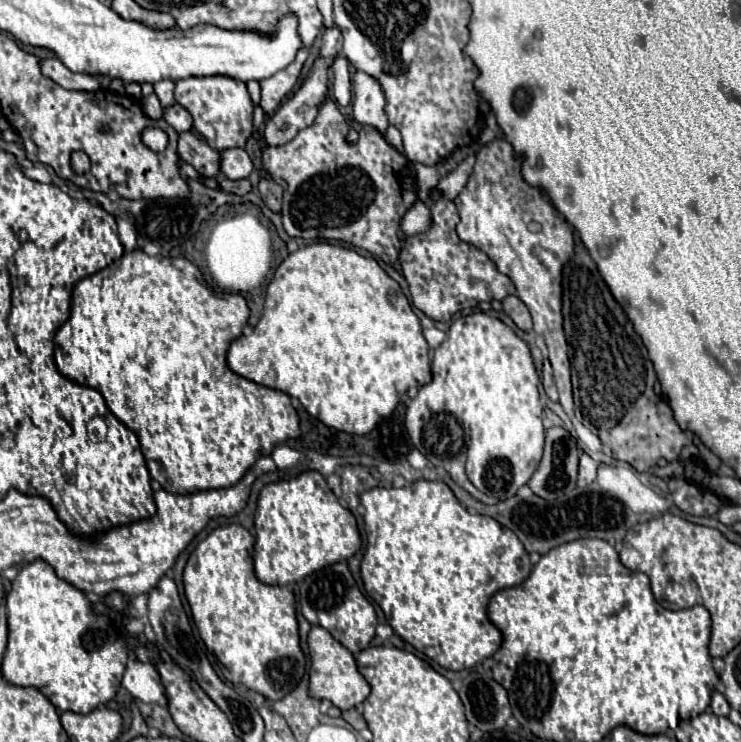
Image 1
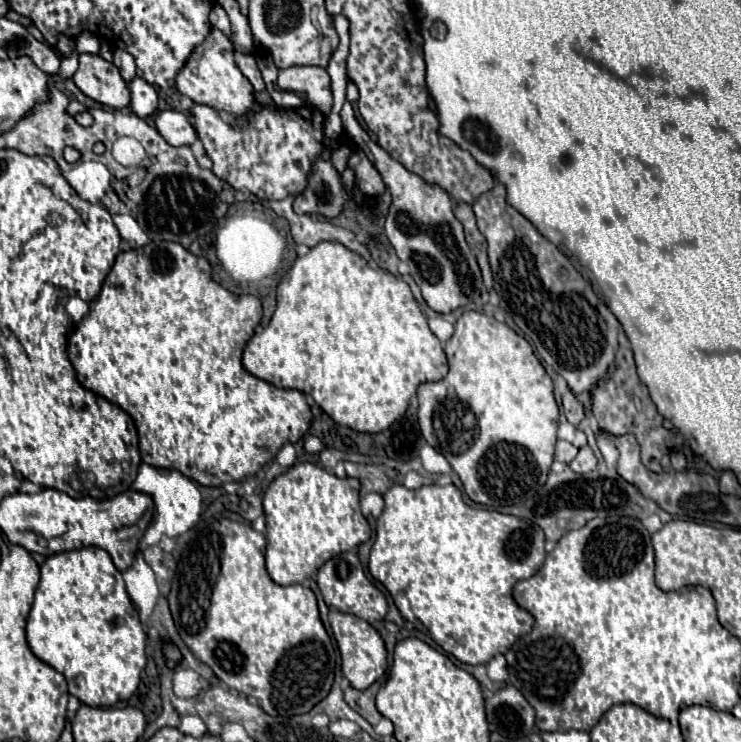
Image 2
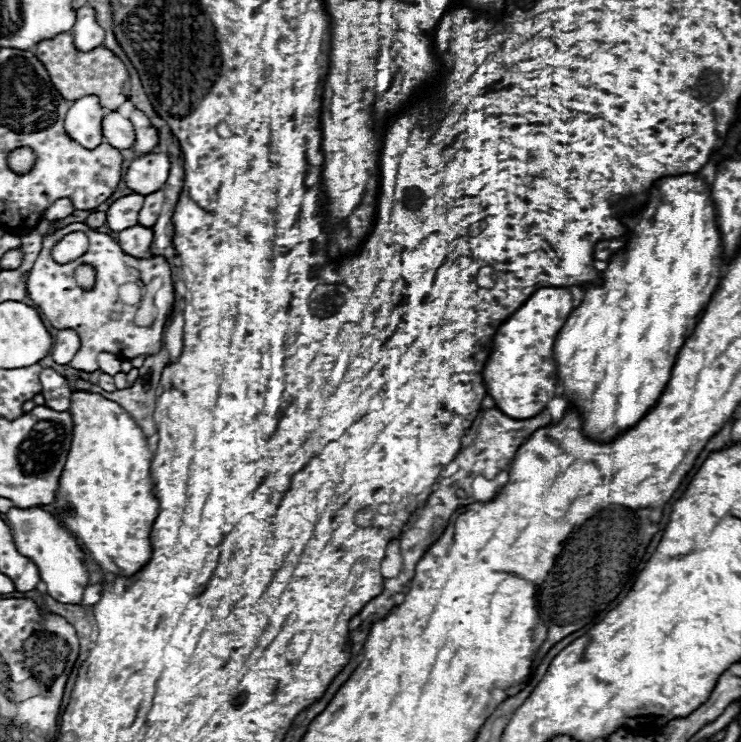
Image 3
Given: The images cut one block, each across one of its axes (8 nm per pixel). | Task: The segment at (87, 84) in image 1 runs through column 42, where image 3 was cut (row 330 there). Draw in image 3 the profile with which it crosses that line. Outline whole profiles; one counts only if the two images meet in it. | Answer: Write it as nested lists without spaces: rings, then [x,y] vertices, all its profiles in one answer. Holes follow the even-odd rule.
[[[66,328],[66,330],[58,330],[56,338],[54,338],[54,346],[52,346],[52,358],[56,364],[68,364],[76,352],[80,350],[80,336]]]

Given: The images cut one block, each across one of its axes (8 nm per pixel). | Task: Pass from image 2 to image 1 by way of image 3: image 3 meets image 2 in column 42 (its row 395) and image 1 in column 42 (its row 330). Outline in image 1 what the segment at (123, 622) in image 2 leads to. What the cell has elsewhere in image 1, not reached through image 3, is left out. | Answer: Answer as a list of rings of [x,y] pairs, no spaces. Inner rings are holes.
[[[44,560],[26,564],[8,592],[8,648],[2,662],[2,674],[10,684],[38,688],[58,710],[88,714],[98,704],[116,696],[120,678],[128,662],[126,642],[120,624],[106,612],[96,612],[86,594],[66,580],[58,578],[54,568]]]

